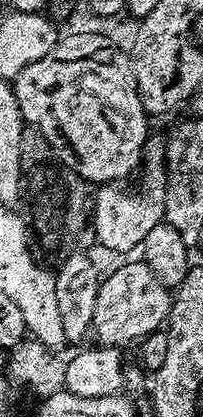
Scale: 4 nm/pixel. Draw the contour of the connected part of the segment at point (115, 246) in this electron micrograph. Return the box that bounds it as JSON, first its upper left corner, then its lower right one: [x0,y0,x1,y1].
[92,136,166,253]

